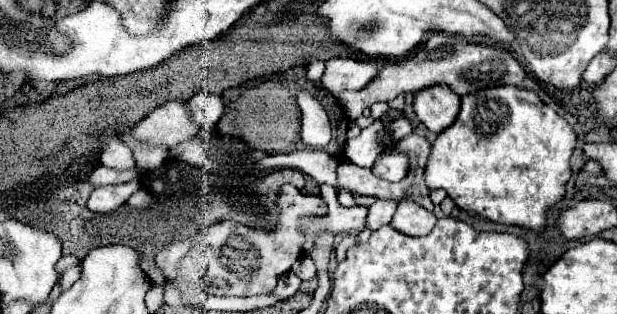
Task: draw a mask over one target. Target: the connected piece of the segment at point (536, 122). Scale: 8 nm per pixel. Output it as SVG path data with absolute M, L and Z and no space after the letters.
M514 85L482 89L462 97L456 123L444 129L432 143L430 163L426 165L426 185L430 189L444 189L460 209L474 217L502 225L520 225L540 233L542 227L546 227L548 211L566 195L574 147L574 129L554 109L544 105L534 91L518 89Z

